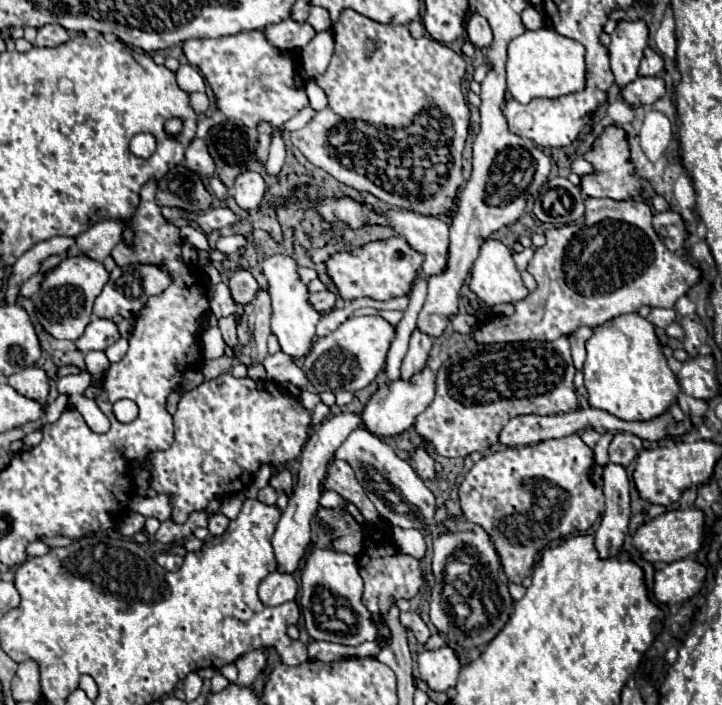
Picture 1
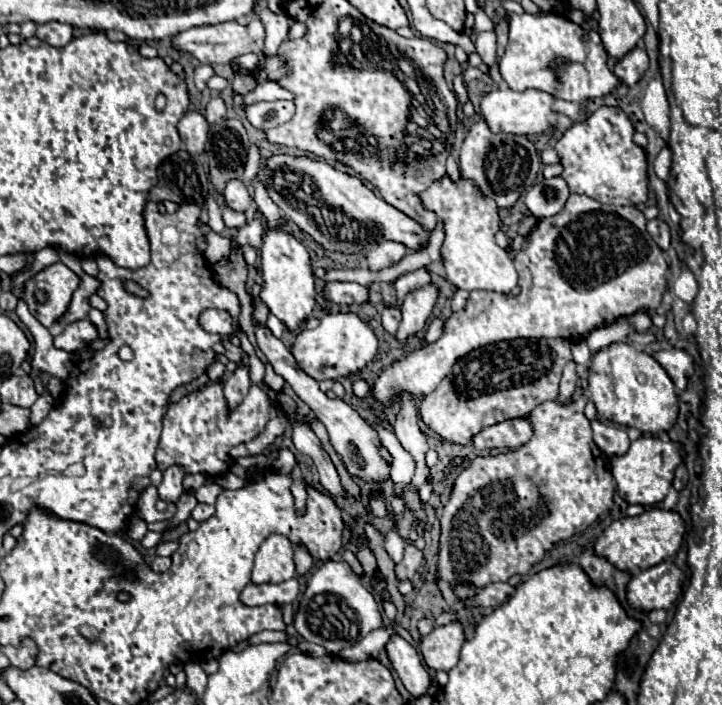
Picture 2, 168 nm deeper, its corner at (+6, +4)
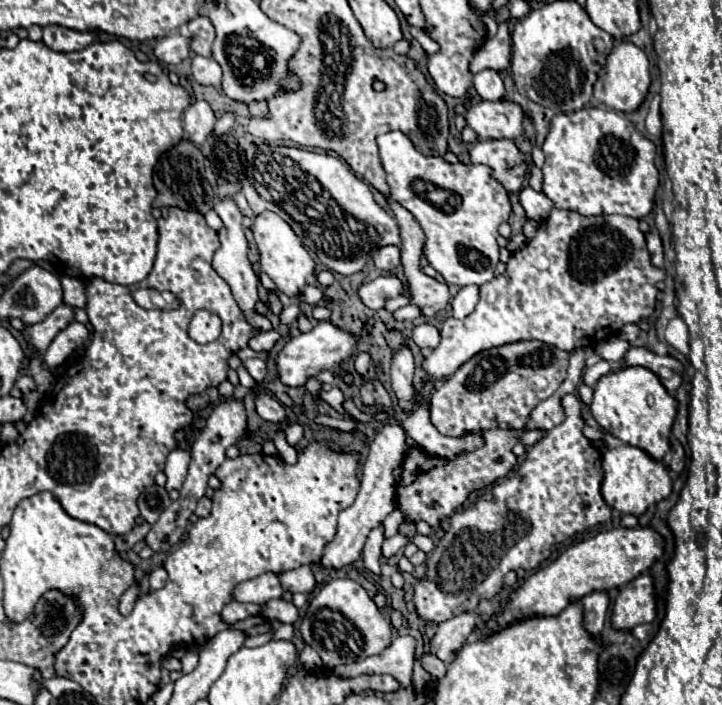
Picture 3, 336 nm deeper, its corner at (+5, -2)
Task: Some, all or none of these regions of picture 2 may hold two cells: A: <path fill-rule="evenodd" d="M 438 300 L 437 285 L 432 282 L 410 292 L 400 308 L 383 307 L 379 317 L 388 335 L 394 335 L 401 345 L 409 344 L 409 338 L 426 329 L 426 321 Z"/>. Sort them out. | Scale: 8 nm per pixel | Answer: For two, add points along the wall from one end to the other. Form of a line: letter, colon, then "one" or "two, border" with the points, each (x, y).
A: two, border (400, 308), (401, 318), (395, 335)

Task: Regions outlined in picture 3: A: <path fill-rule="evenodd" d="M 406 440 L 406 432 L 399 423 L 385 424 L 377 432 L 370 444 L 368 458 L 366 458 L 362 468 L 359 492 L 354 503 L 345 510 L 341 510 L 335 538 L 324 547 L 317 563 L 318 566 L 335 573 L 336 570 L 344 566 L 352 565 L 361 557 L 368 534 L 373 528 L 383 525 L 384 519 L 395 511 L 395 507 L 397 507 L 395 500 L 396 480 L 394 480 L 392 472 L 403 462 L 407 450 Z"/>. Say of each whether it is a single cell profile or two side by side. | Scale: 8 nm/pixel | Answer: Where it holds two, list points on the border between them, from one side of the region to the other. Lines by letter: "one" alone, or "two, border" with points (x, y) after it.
A: one

